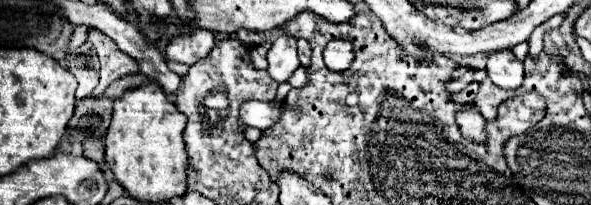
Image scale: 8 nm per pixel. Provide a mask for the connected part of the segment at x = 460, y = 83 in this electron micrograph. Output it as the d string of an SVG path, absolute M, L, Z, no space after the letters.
M468 72L468 74L460 76L460 78L452 78L452 80L448 80L448 84L446 84L446 90L448 90L448 92L452 92L452 94L456 94L456 92L462 92L462 90L466 88L466 84L470 84L470 82L472 82L472 74Z

